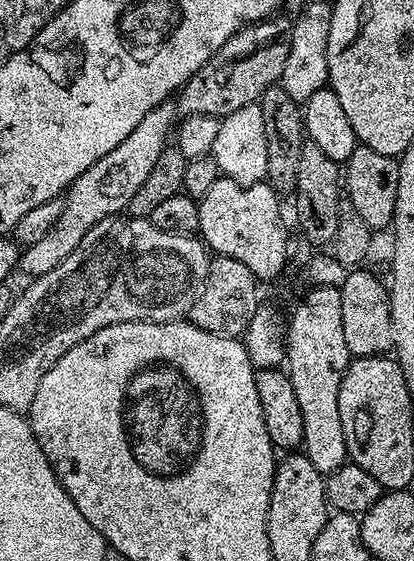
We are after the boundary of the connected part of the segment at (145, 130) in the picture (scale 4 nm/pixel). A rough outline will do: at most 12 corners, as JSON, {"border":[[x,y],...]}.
{"border":[[159,104],[86,169],[19,275],[50,274],[98,222],[121,215],[169,147]]}

